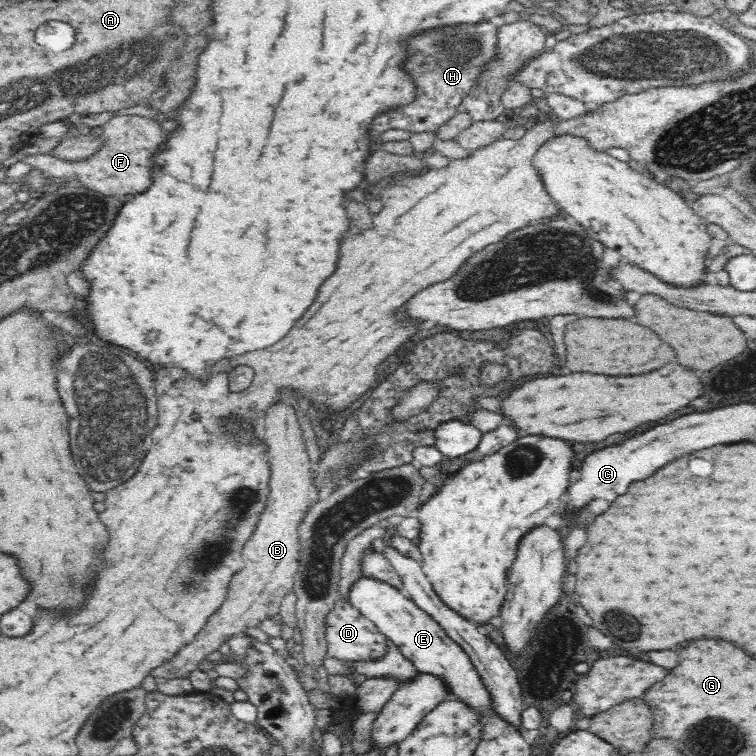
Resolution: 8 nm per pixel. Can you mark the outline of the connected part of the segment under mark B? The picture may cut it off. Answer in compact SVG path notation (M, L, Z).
M282 400L270 404L264 412L262 426L266 430L264 440L268 444L269 493L258 528L245 544L244 568L230 579L224 600L207 618L204 628L200 629L191 644L176 653L170 662L152 670L152 676L159 680L186 677L208 654L218 651L228 637L237 633L243 635L247 628L258 628L266 618L278 619L282 600L293 590L302 558L300 526L306 514L320 500L318 487L314 485L314 463L310 462L306 452L304 432L298 432L298 412L294 404Z

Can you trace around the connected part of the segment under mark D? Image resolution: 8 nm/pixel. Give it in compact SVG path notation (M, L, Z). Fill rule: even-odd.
M337 600L332 612L326 616L327 656L348 661L380 660L388 654L387 638L380 629L360 609L349 601Z

